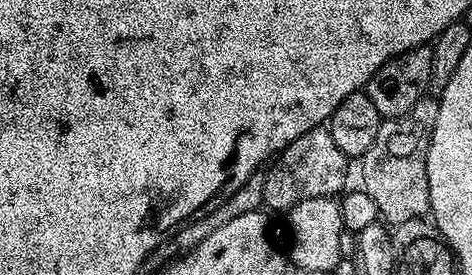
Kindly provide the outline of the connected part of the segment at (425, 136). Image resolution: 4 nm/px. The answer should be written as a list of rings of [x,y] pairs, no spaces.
[[[430,95],[422,97],[414,104],[412,111],[383,120],[372,145],[360,158],[361,188],[372,195],[372,203],[376,203],[379,218],[391,226],[408,223],[408,219],[426,217],[430,213],[426,160],[437,114],[437,100]]]

